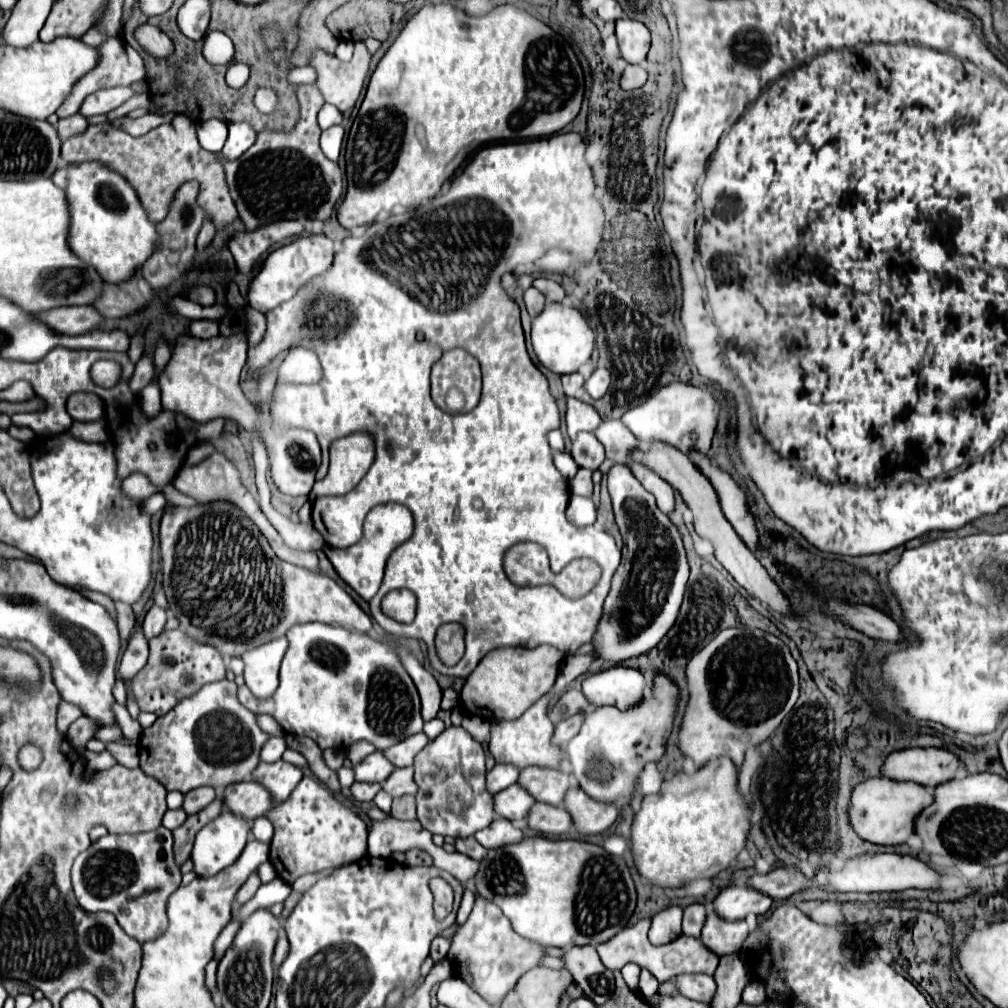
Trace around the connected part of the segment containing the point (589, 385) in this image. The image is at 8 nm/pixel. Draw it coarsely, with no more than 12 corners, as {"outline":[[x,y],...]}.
{"outline":[[600,367],[588,377],[584,389],[600,399],[610,385],[610,371]]}

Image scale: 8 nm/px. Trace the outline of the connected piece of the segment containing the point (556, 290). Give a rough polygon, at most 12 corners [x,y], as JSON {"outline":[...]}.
{"outline":[[536,279],[532,285],[546,301],[562,301],[566,295],[558,283]]}

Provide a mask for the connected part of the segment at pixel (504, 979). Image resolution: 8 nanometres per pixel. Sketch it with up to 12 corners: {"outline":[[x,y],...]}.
{"outline":[[476,897],[448,959],[500,1005],[542,949]]}

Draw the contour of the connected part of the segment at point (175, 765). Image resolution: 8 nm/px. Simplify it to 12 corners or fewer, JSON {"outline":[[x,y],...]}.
{"outline":[[222,679],[144,729],[168,791],[250,781],[268,741]]}

